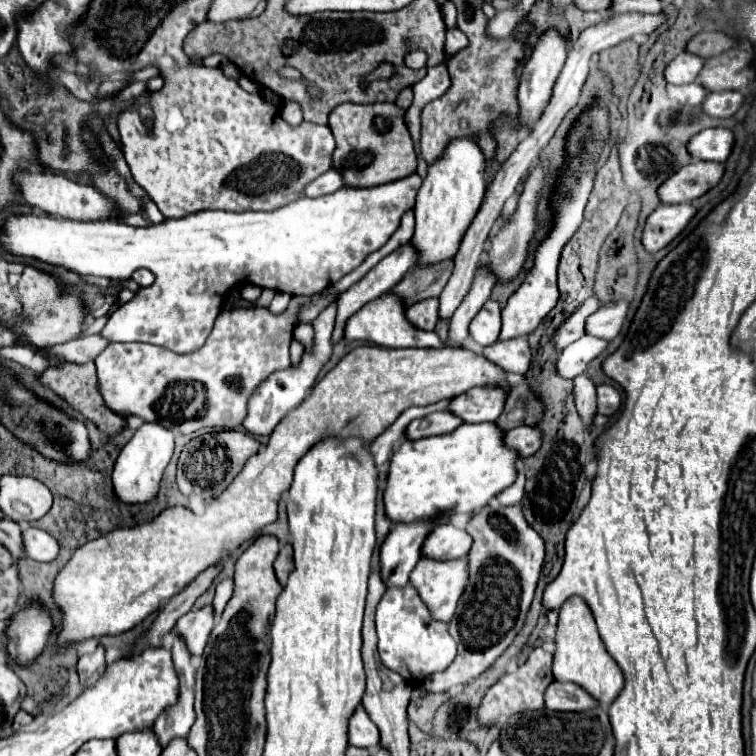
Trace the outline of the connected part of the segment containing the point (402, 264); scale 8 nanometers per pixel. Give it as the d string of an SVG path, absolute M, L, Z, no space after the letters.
M404 244L384 260L380 260L360 282L352 284L336 300L336 326L332 332L332 344L344 338L346 320L360 310L360 306L386 294L400 278L416 266L416 250L410 244Z

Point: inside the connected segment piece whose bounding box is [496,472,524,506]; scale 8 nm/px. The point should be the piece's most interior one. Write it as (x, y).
(513, 496)

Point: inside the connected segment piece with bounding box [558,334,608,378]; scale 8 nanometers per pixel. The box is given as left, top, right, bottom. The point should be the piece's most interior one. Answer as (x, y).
(574, 358)

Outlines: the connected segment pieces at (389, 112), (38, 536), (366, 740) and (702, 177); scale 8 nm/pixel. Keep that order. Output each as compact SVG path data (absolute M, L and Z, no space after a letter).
M340 104L330 114L330 130L336 136L336 152L334 152L334 168L340 170L344 176L346 186L354 188L370 188L388 184L406 176L412 176L418 166L418 156L414 150L414 140L408 132L408 126L404 122L406 110L400 110L396 104Z
M24 528L24 550L26 556L36 562L52 562L58 558L60 546L56 538L38 528Z
M358 708L356 714L352 716L348 736L350 736L352 746L372 748L372 746L380 744L380 732L378 732L376 724L370 720L370 716L366 714L364 708Z
M694 160L692 164L680 168L672 178L668 178L660 186L658 196L664 204L692 202L714 188L722 180L722 176L724 164Z

